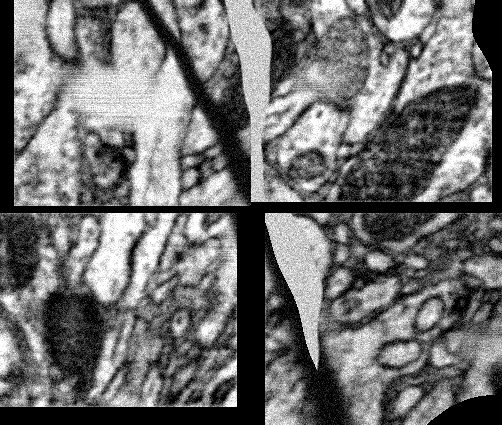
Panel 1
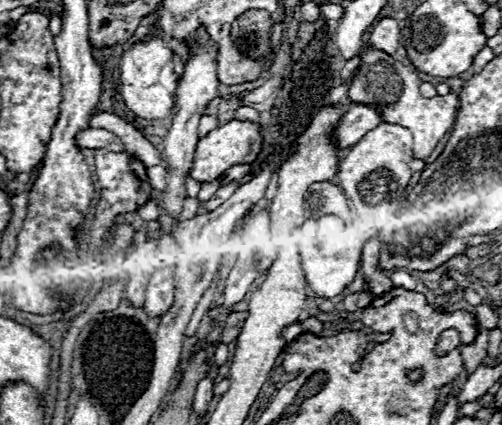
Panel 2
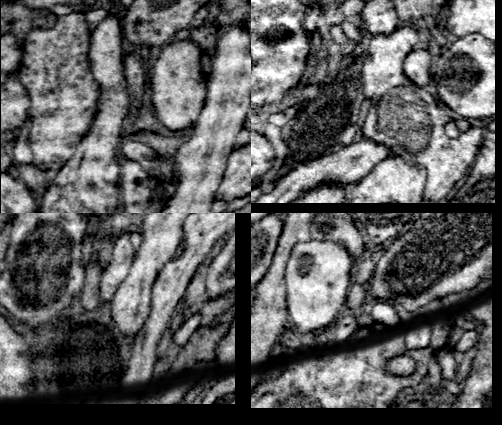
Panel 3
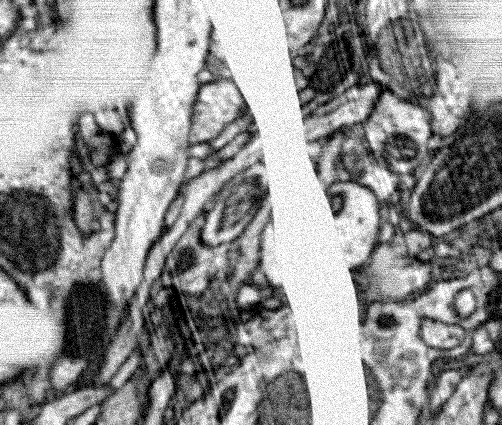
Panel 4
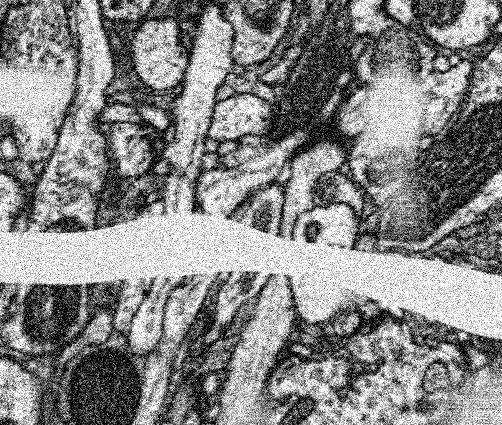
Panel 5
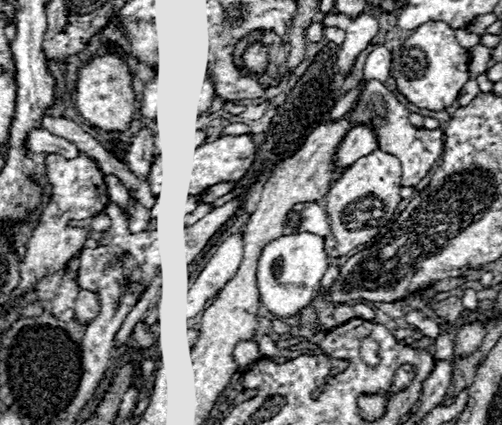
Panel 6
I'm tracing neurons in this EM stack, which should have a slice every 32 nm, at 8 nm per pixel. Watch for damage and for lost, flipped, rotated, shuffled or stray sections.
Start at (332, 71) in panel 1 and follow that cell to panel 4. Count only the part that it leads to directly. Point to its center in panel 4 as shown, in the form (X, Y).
(413, 64)

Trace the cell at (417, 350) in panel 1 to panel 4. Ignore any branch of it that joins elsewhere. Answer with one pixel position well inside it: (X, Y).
(437, 335)

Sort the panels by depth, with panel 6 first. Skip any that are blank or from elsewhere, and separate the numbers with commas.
6, 2, 5, 3, 1, 4

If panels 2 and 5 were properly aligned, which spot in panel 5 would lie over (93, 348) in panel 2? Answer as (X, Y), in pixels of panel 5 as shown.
(80, 383)

